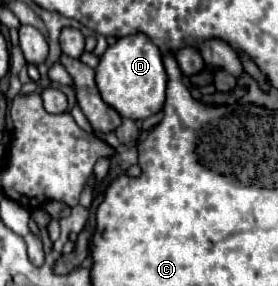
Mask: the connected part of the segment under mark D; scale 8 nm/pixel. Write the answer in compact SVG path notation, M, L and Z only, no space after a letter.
M140 33L116 39L116 43L110 45L100 57L96 67L96 85L102 99L126 119L138 121L158 113L164 107L166 93L166 71L158 47Z

